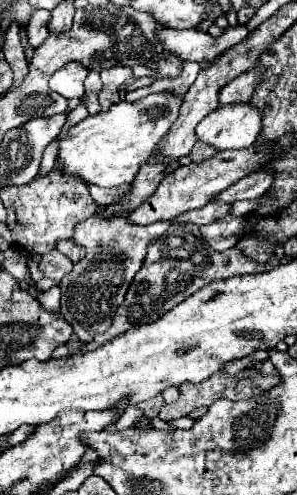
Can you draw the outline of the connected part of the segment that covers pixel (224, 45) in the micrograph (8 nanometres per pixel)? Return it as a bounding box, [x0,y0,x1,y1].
[155,27,247,61]

